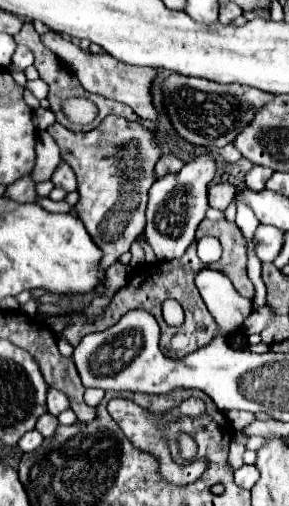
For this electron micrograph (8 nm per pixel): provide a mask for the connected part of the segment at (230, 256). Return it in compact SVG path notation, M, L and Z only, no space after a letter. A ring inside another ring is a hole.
M202 220L202 224L196 230L196 236L198 240L202 236L216 236L220 240L222 258L216 264L210 264L210 268L224 272L234 282L236 290L242 296L254 296L254 284L250 282L246 272L246 264L248 264L246 238L240 232L240 228L228 220L220 220L220 222Z

